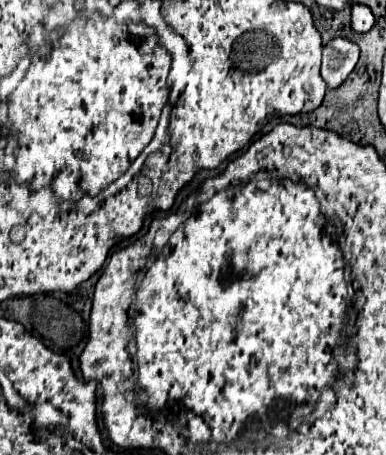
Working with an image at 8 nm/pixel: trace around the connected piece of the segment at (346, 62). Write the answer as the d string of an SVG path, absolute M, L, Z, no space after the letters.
M336 37L324 45L322 77L328 87L338 87L352 73L360 57L360 49L346 37Z

